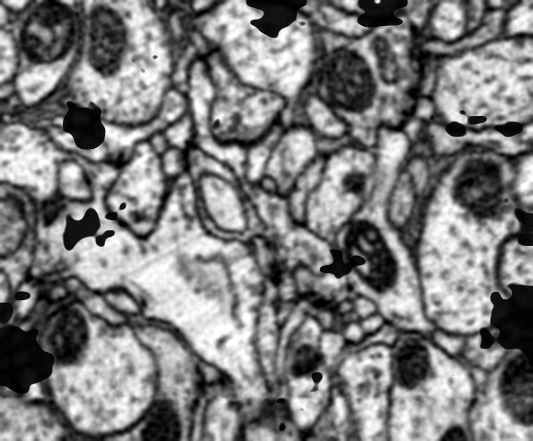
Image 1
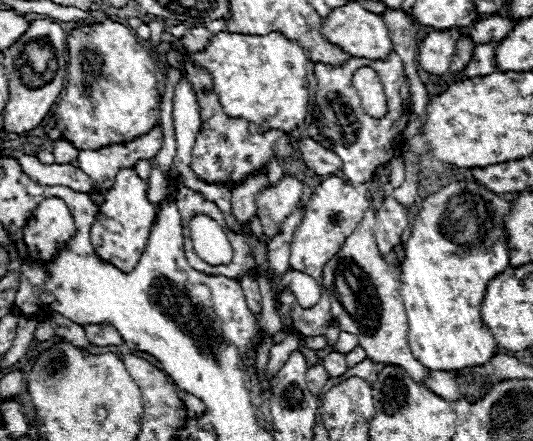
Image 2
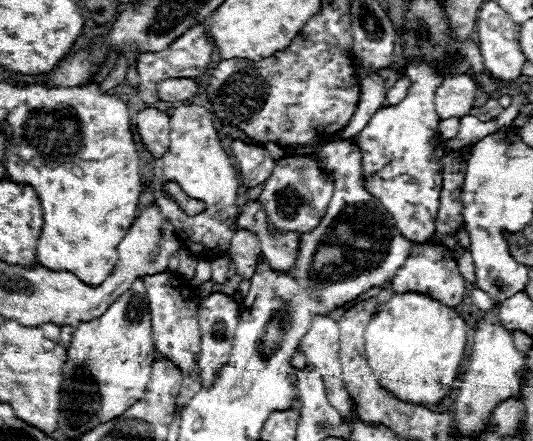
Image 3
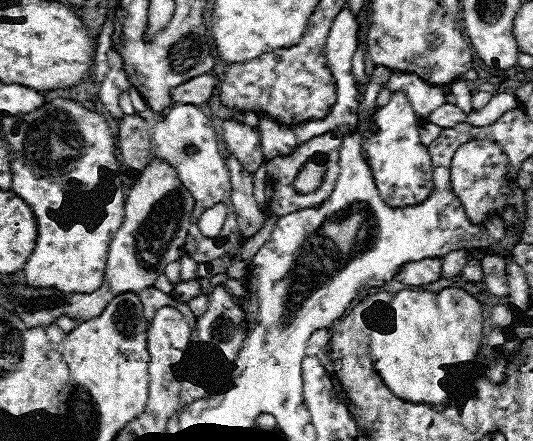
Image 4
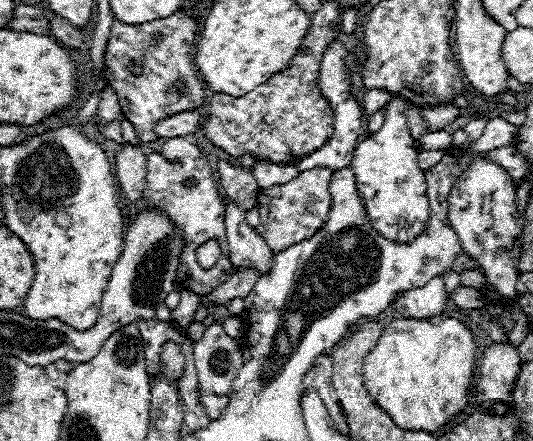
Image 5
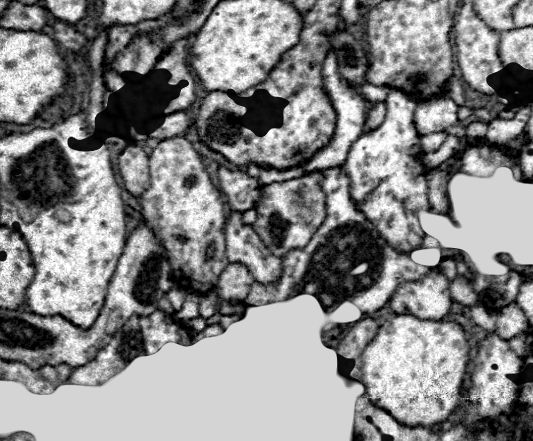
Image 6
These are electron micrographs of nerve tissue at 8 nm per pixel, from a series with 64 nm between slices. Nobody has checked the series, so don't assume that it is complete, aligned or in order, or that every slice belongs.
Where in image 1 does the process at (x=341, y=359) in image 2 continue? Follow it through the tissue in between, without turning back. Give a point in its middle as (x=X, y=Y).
(x=352, y=332)

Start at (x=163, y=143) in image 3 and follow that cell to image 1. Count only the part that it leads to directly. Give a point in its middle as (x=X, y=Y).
(x=400, y=206)

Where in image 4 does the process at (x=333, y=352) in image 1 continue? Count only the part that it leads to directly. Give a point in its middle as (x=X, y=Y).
(x=200, y=304)

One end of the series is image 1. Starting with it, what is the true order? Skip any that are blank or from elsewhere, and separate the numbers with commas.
1, 2, 4, 5, 6, 3

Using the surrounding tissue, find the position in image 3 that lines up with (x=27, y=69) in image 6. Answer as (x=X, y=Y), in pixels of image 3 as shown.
(x=51, y=26)

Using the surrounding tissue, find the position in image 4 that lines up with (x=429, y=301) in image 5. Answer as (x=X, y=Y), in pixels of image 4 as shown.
(x=431, y=273)

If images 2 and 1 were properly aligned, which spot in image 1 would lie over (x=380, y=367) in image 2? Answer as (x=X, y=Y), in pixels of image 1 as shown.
(x=396, y=330)

